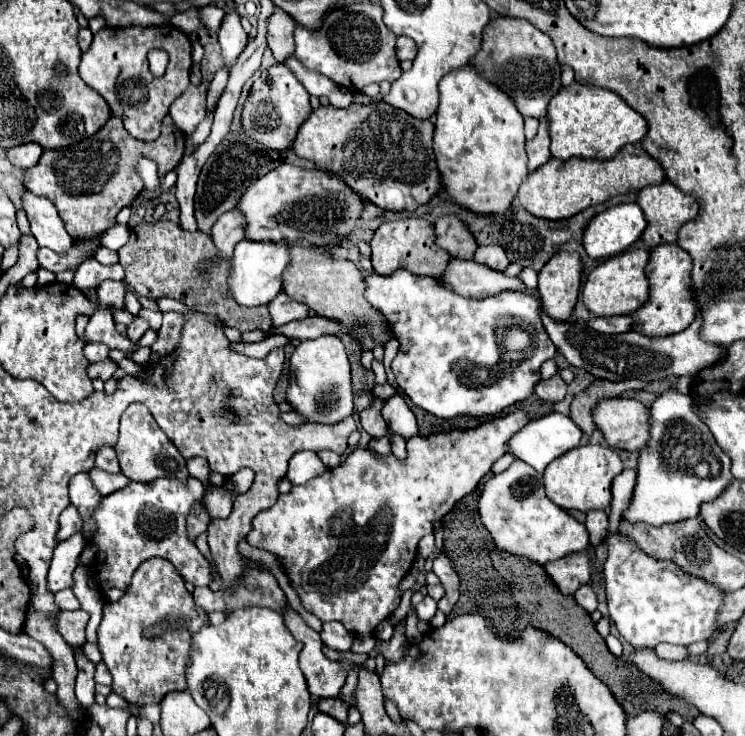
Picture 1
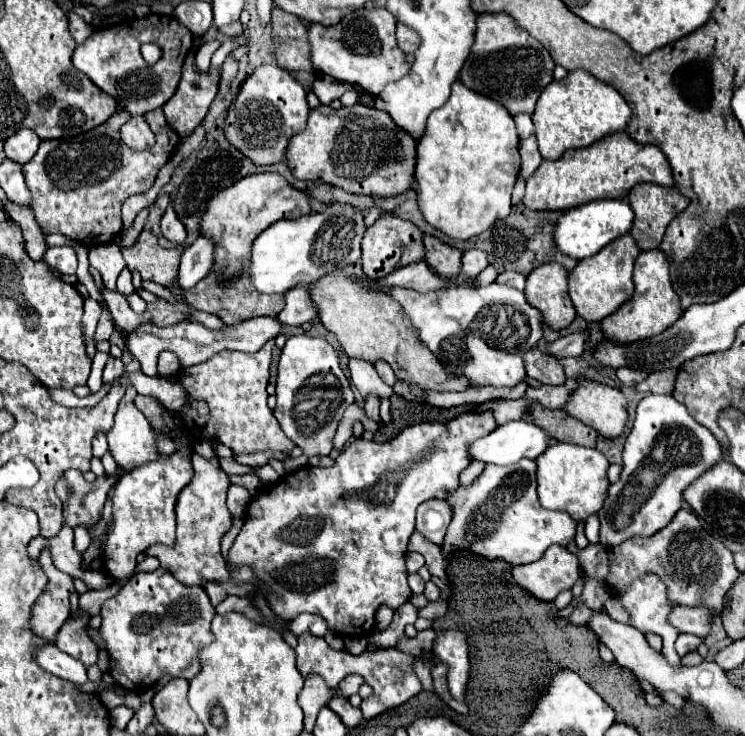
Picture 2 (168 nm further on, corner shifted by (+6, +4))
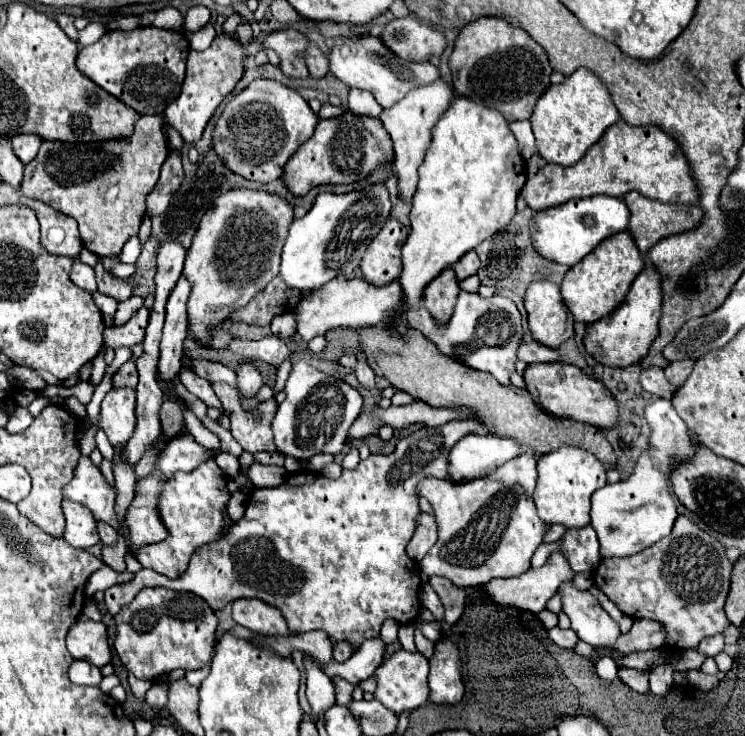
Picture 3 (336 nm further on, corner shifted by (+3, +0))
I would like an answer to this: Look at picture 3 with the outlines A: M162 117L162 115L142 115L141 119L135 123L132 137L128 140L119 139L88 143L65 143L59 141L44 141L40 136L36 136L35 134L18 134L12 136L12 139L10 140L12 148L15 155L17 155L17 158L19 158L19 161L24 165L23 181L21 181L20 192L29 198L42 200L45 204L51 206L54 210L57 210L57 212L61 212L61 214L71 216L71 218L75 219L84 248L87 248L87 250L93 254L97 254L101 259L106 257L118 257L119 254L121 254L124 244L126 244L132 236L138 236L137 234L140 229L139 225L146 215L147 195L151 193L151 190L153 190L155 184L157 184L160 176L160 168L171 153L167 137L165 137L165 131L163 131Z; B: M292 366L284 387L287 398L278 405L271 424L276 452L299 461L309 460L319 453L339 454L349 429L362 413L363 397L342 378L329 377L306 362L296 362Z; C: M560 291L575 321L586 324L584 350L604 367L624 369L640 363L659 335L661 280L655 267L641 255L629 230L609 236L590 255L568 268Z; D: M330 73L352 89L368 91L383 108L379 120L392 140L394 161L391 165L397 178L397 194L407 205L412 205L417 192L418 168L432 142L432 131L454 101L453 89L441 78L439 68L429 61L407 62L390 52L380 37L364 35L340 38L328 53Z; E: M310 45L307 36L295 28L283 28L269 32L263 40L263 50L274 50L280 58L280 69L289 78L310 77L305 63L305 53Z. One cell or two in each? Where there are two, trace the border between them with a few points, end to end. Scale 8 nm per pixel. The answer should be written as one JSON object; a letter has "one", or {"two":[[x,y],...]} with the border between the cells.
{"A":{"two":[[44,141],[39,146],[34,157],[24,165]]},"B":"one","C":{"two":[[647,263],[630,283],[622,302],[607,316],[586,325]]},"D":{"two":[[440,78],[434,82],[410,89],[395,103],[383,109]]},"E":"one"}

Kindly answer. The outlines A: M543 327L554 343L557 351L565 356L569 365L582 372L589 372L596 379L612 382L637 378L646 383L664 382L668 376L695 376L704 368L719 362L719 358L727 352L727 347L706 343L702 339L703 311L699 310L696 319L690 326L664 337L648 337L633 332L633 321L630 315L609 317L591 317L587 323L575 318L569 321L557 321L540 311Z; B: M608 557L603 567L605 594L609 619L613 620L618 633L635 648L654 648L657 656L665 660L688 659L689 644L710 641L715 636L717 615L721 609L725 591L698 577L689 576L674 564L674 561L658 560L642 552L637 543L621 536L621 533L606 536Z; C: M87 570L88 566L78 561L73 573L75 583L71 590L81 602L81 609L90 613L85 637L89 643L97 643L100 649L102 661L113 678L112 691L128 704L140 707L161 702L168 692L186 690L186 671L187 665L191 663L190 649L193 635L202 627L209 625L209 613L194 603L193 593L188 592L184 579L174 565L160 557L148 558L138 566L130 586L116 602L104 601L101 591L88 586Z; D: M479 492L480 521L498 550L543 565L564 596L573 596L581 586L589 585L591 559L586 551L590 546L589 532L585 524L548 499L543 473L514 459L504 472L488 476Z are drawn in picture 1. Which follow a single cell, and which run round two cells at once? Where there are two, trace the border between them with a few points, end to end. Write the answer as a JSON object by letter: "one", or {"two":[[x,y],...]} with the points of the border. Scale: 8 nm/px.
{"A":{"two":[[587,323],[590,328],[601,333],[615,334],[627,331],[630,328],[632,329]]},"B":{"two":[[686,646],[683,644],[660,642],[653,647]]},"C":{"two":[[105,601],[102,604],[101,620],[96,629],[97,642]]},"D":{"two":[[585,551],[568,553],[562,557],[549,560],[543,565]]}}

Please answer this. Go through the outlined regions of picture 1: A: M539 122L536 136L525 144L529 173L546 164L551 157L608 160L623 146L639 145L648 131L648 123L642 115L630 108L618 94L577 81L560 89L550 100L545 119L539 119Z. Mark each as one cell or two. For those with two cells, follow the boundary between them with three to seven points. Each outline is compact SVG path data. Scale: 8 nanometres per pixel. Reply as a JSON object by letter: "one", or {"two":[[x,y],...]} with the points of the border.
{"A":{"two":[[546,119],[549,138],[548,149],[551,156]]}}

